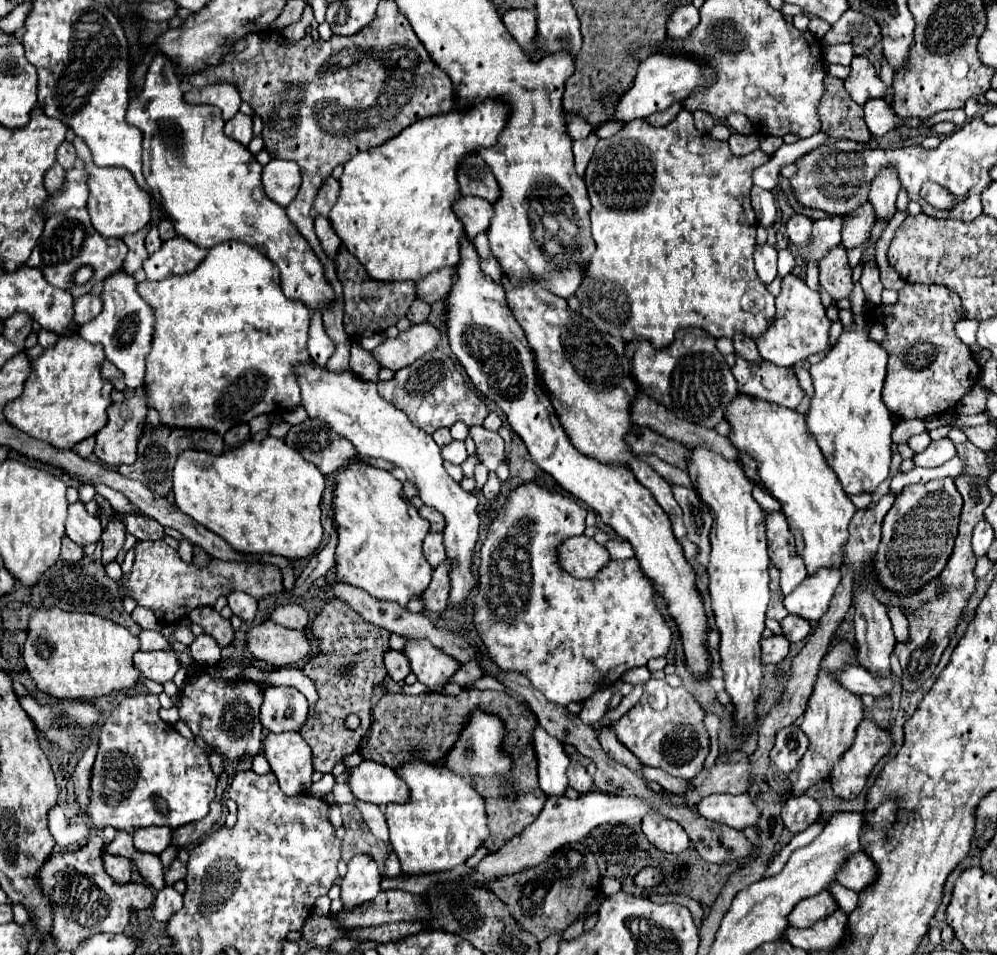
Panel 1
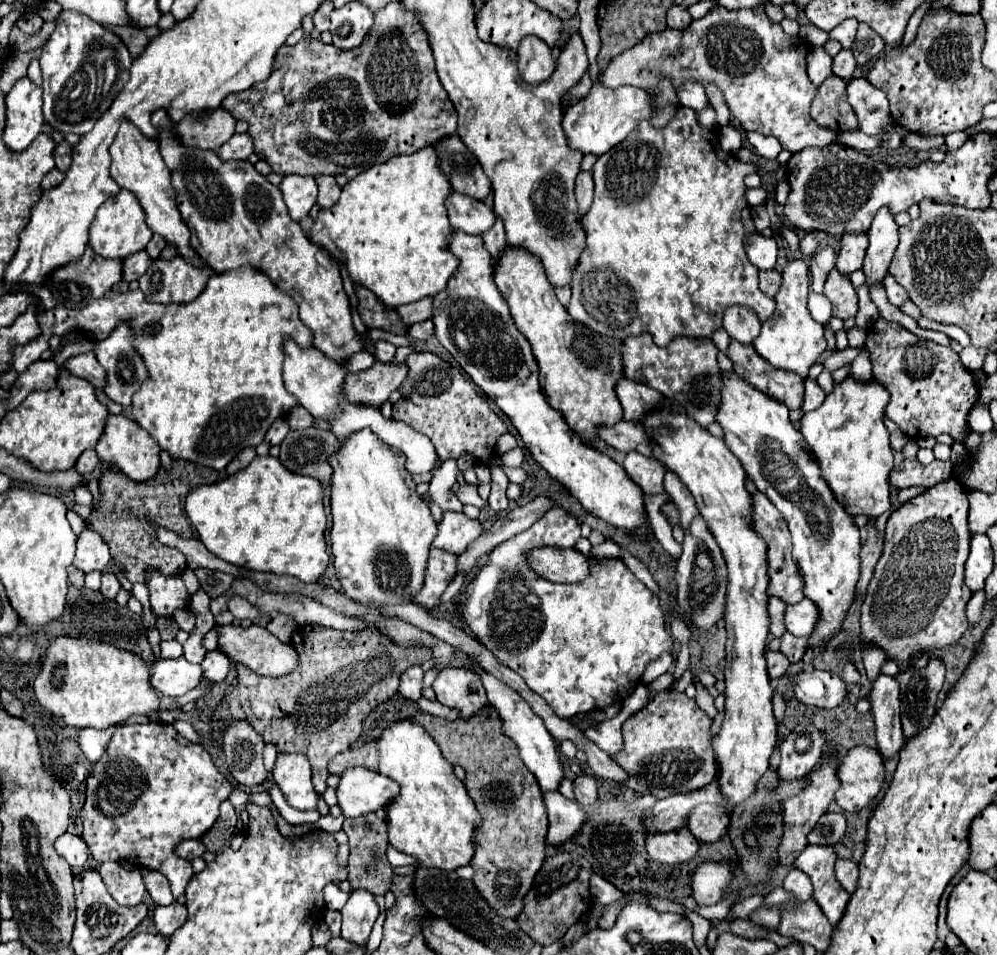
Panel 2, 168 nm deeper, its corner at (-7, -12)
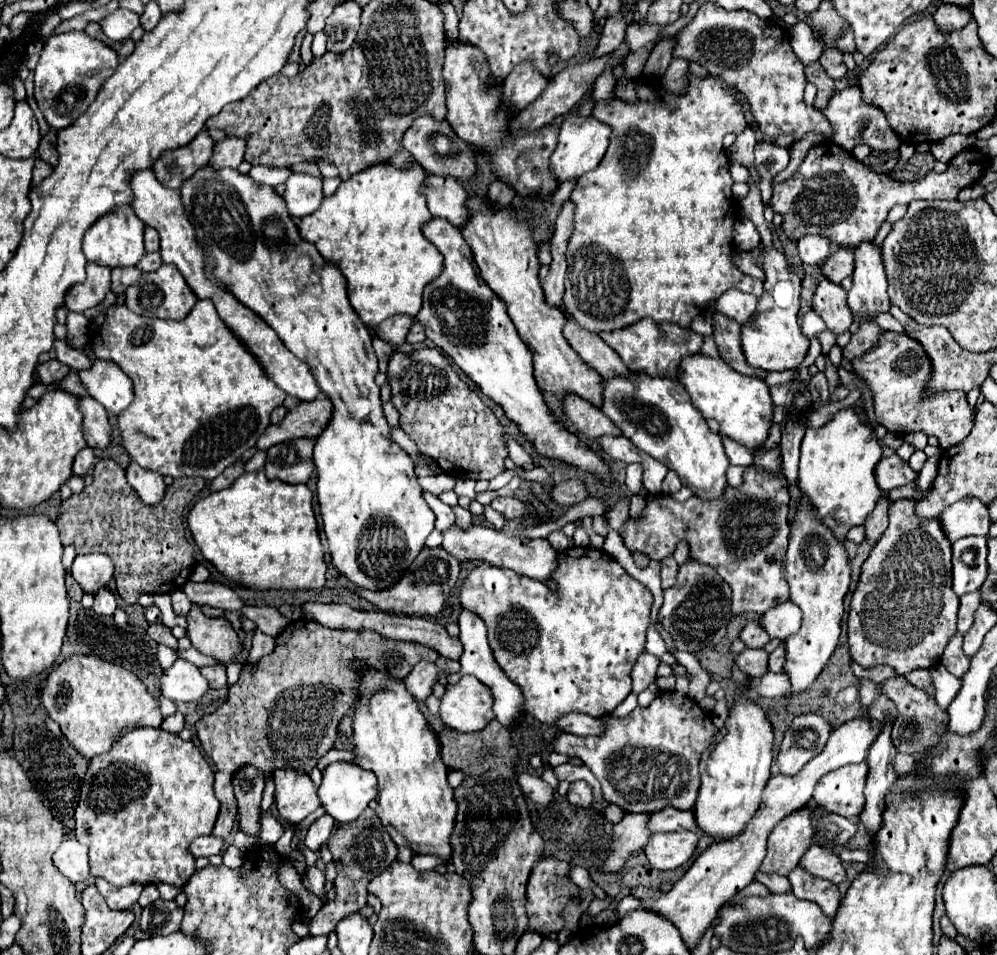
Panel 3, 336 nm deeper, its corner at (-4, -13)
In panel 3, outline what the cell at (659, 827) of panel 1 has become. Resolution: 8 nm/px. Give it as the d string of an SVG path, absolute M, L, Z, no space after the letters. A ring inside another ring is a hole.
M692 830L652 834L644 852L648 862L656 870L674 870L692 858L696 850L698 834Z

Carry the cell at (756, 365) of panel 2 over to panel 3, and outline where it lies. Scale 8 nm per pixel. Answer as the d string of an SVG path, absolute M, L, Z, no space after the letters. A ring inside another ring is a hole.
M714 312L712 316L712 336L716 340L720 358L724 362L728 362L728 366L732 366L734 370L738 370L740 374L748 374L748 376L758 376L758 378L766 378L764 370L752 368L740 348L740 324L736 324L736 320L728 320L728 316L720 316L720 312Z

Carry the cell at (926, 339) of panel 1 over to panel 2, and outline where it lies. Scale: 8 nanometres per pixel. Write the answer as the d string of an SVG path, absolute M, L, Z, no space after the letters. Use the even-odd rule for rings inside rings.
M877 319L867 329L867 345L871 353L873 377L885 385L891 399L885 415L911 437L937 437L949 433L955 441L967 439L967 415L979 399L979 387L971 371L967 371L959 355L933 341L919 339L899 323Z

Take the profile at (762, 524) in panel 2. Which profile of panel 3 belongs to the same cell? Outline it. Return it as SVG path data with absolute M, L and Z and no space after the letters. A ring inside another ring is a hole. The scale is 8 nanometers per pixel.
M748 466L742 476L742 484L738 488L726 486L724 494L716 500L702 500L698 496L690 496L686 502L676 502L666 494L656 494L646 500L644 510L638 520L628 520L620 528L620 536L624 546L630 552L646 554L650 560L662 560L674 554L678 542L688 542L690 556L702 564L712 566L720 578L732 588L732 614L756 612L762 614L776 604L788 602L788 582L784 580L784 548L788 548L788 486L780 472L768 472L764 468Z

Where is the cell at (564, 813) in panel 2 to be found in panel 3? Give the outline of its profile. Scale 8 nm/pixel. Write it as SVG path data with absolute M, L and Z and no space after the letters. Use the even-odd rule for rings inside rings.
M518 774L518 784L524 792L524 796L528 796L532 802L538 802L538 804L550 804L552 798L554 798L554 790L540 778L540 776L532 776L532 774Z

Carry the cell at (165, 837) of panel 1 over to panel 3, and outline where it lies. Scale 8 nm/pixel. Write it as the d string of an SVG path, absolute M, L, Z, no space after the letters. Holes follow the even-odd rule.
M200 836L192 842L190 852L194 856L212 856L212 854L220 854L222 848L224 848L224 840L216 836Z

